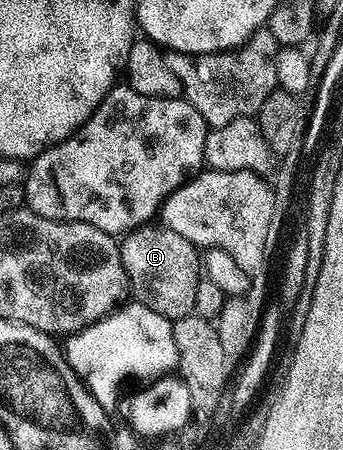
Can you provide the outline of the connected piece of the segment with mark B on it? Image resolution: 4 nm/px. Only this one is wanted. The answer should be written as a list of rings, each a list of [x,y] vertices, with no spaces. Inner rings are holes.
[[[144,225],[128,231],[119,243],[119,256],[127,274],[127,285],[134,302],[143,303],[149,310],[164,315],[166,319],[176,320],[192,314],[197,301],[197,285],[201,278],[201,251],[181,233],[173,233],[173,229],[162,225]]]

